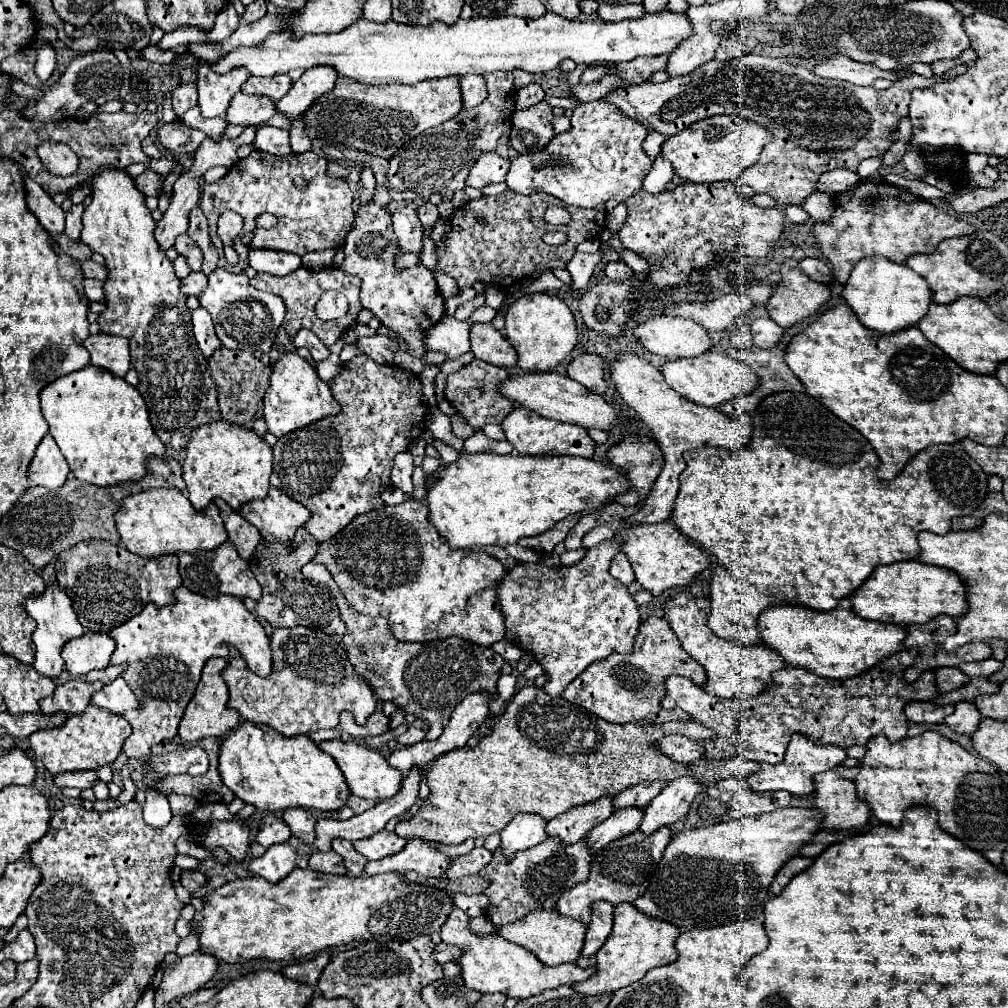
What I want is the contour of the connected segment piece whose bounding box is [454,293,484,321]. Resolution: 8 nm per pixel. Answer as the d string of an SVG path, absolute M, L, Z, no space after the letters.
M478 293L472 301L468 301L468 303L460 305L460 307L456 309L454 317L456 317L458 321L466 321L466 319L472 315L472 311L474 311L474 309L478 309L480 305L484 305L484 295L482 295L482 293Z

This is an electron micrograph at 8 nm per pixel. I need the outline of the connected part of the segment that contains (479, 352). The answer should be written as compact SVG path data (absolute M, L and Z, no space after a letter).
M474 323L470 327L470 349L476 359L498 365L498 367L514 367L516 365L516 351L506 341L506 337L494 329L490 323Z

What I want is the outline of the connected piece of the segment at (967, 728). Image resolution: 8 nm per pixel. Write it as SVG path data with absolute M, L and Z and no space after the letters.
M962 701L962 703L956 705L954 713L944 719L944 723L946 723L952 731L956 731L956 733L960 733L960 735L972 735L972 733L978 729L980 719L982 719L982 715L976 711L974 703Z

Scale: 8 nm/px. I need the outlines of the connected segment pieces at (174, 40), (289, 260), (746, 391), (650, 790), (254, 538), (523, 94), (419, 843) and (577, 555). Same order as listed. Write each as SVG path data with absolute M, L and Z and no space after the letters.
M178 29L172 33L166 33L164 39L158 43L160 49L178 49L178 47L186 47L188 43L198 43L198 41L206 41L206 31L198 31L198 29Z
M250 249L248 259L250 259L250 267L254 267L256 271L264 271L278 277L284 277L302 265L300 257L284 251L270 251L270 249Z
M710 351L710 353L696 357L696 359L668 361L662 367L662 375L664 375L666 383L674 391L678 391L684 399L694 401L698 405L706 405L706 407L718 407L734 397L750 395L760 383L758 375L748 365L744 365L720 351Z
M652 781L652 783L640 783L632 785L632 789L624 789L614 797L614 809L626 809L626 807L636 807L636 809L646 809L648 803L666 787L664 781Z
M216 499L214 503L216 503L218 509L220 509L220 517L222 517L224 525L226 525L228 539L234 543L238 555L248 561L248 559L252 557L256 545L258 545L260 539L262 539L260 533L258 533L244 517L240 517L238 511L234 511L230 505L226 505L222 499Z
M526 85L524 89L520 89L516 93L516 111L520 109L526 109L526 107L532 107L536 103L540 103L544 99L544 91L540 85Z
M412 839L406 843L406 847L390 857L384 857L380 861L368 861L364 867L366 875L378 875L378 873L406 873L416 871L424 877L440 877L446 873L450 865L450 859L436 851L432 843L426 843L422 839Z
M580 547L578 551L564 551L564 553L560 555L560 561L562 561L562 565L572 565L572 563L582 561L584 555L586 555L586 549Z

